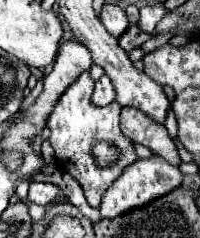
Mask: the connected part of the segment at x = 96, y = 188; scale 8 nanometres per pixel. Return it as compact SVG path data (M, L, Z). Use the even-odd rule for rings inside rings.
M84 70L72 84L70 88L66 88L66 92L62 92L62 96L58 98L58 104L54 104L54 110L50 112L48 118L48 128L50 128L50 142L54 148L54 156L56 156L56 166L64 172L70 172L74 178L78 178L78 182L84 188L86 200L90 202L90 206L98 208L100 198L104 194L104 190L120 176L120 172L130 166L136 158L134 150L132 150L132 140L128 140L122 130L120 130L120 106L118 102L112 102L104 108L90 104L90 96L94 92L94 80L90 76L90 70ZM98 142L106 142L112 144L118 150L118 158L108 164L108 166L98 166L96 158L92 156L92 148Z

